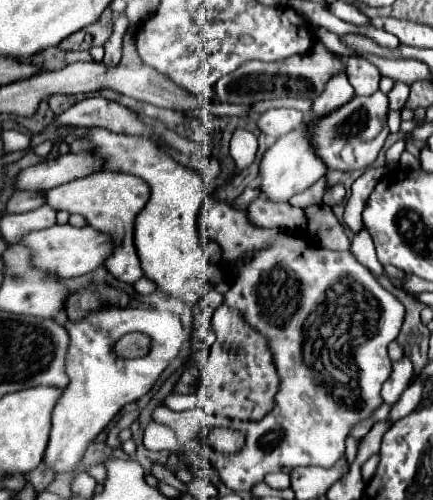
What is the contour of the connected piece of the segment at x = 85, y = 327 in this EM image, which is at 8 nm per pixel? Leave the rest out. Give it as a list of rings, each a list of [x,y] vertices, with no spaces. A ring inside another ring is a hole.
[[[101,307],[83,319],[67,321],[65,329],[69,333],[69,351],[65,357],[69,385],[63,389],[53,409],[51,437],[45,451],[45,463],[55,473],[73,471],[87,445],[111,423],[123,405],[137,401],[153,387],[185,343],[185,329],[179,315],[147,307]],[[133,331],[149,335],[153,347],[145,357],[123,359],[115,353],[115,341]]]

